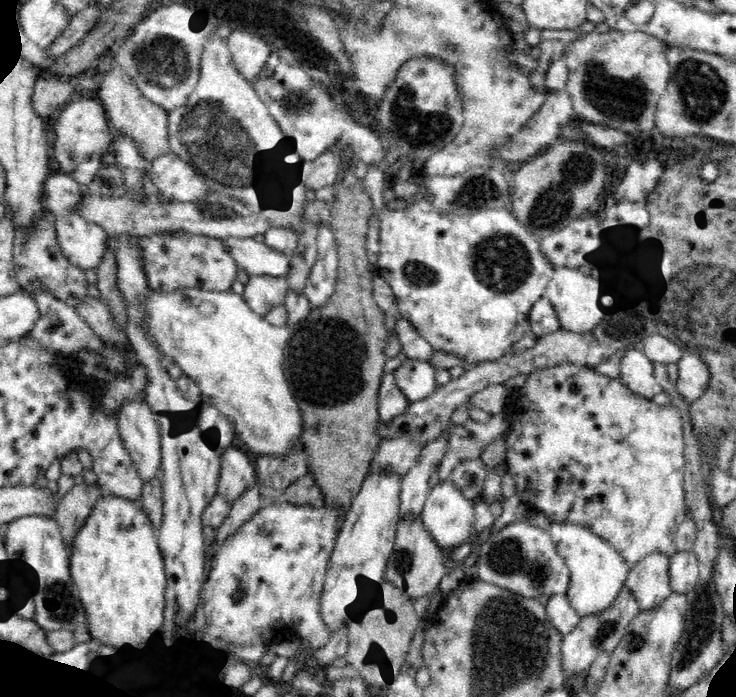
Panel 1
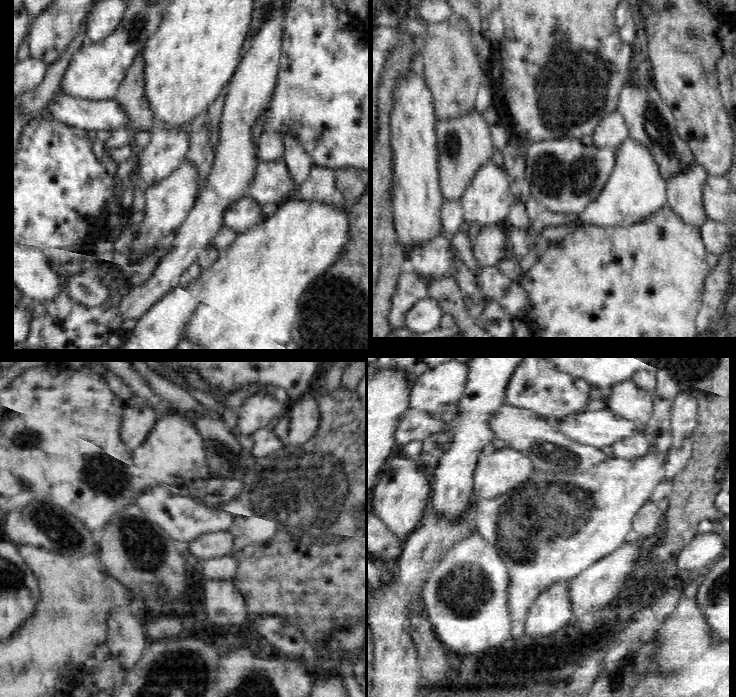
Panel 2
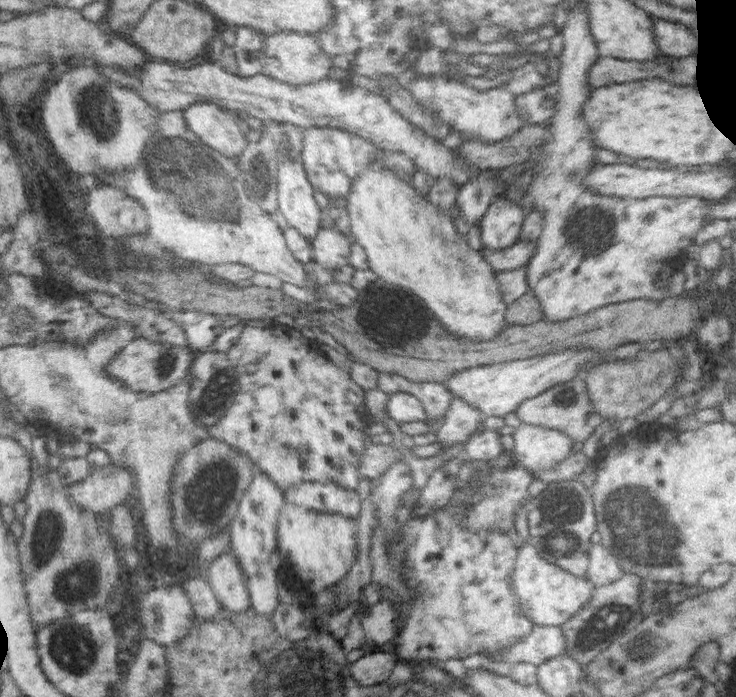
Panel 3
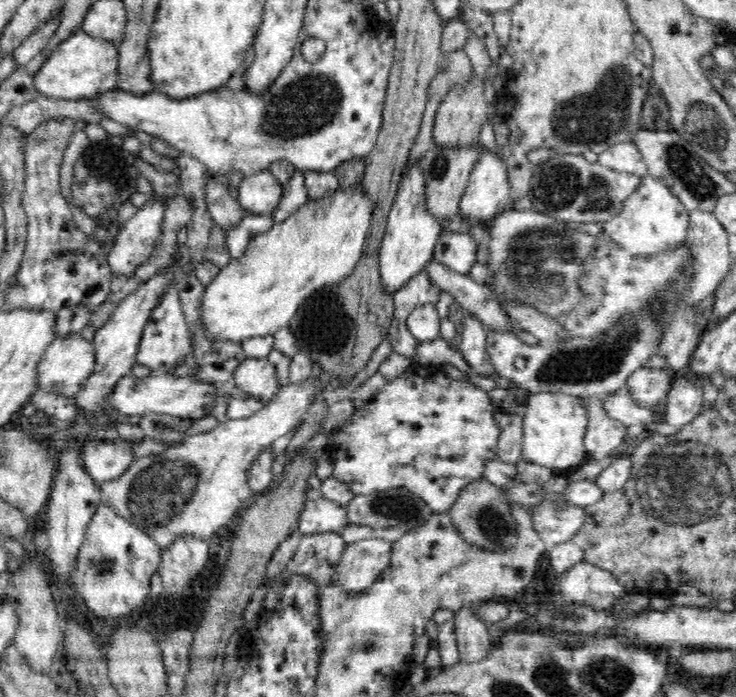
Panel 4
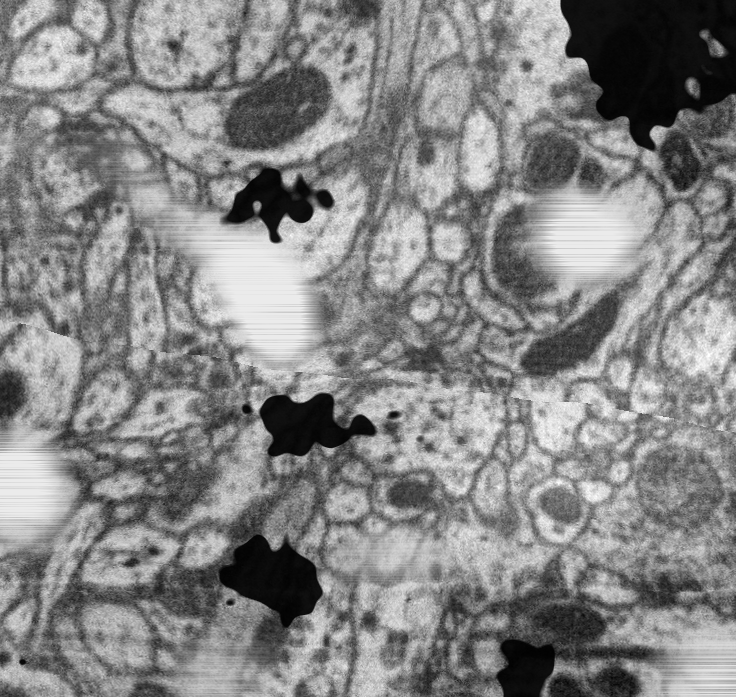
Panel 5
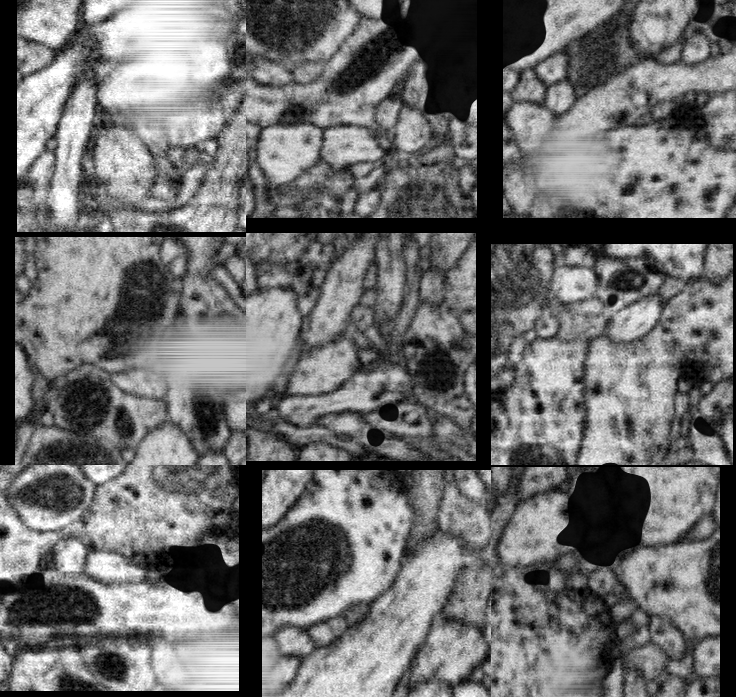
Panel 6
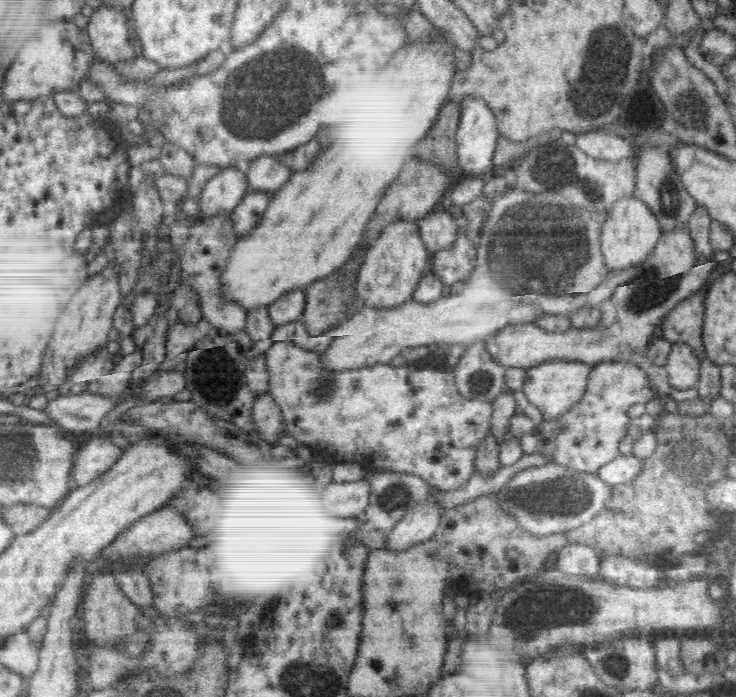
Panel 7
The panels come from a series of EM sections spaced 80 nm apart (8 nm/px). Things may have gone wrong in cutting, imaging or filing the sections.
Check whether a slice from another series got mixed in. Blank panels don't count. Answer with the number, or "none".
none

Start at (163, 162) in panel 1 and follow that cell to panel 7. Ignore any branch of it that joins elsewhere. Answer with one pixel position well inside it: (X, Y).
(94, 460)

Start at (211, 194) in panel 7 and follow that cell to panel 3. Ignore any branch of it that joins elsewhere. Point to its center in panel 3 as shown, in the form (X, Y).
(501, 226)

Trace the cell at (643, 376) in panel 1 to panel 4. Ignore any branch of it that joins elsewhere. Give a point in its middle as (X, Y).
(648, 387)

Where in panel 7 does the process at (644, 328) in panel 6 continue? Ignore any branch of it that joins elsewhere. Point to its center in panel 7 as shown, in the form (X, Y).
(420, 524)

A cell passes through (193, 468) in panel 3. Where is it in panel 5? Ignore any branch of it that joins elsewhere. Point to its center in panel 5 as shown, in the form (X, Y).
(490, 496)

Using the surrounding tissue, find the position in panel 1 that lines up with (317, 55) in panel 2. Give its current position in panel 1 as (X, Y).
(237, 608)

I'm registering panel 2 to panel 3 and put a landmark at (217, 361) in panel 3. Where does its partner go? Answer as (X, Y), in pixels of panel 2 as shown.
(11, 516)

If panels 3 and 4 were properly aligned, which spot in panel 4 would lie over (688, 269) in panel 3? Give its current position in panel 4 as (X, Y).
(377, 20)

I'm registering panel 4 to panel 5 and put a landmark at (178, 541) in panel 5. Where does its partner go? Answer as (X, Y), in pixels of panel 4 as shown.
(161, 536)

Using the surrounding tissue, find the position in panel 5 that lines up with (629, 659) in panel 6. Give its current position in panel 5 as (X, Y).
(135, 185)

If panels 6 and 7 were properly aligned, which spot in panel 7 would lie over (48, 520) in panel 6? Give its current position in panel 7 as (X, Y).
(556, 524)

